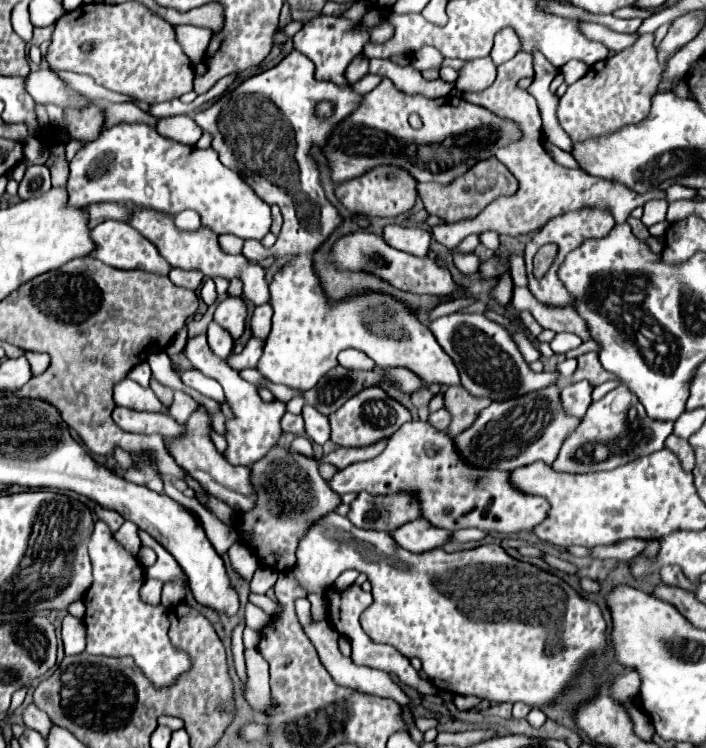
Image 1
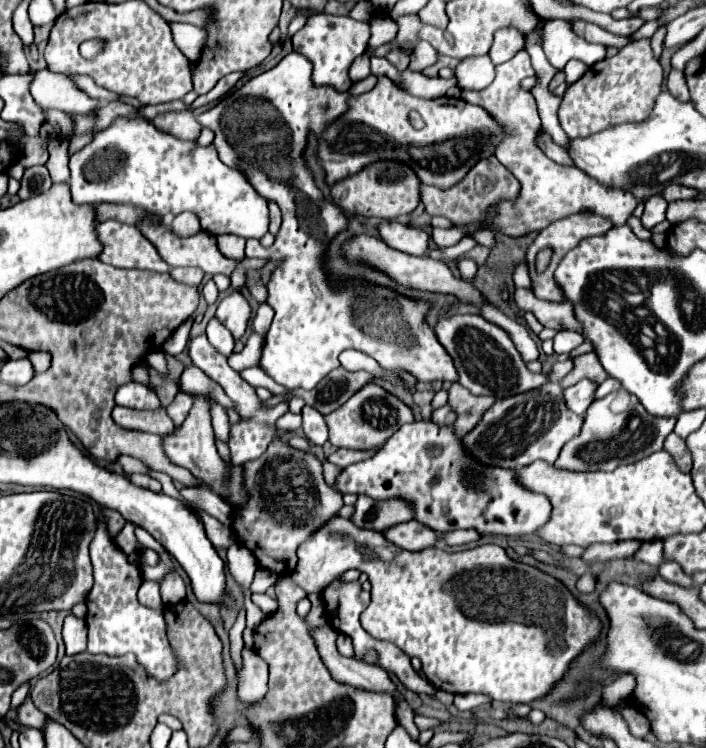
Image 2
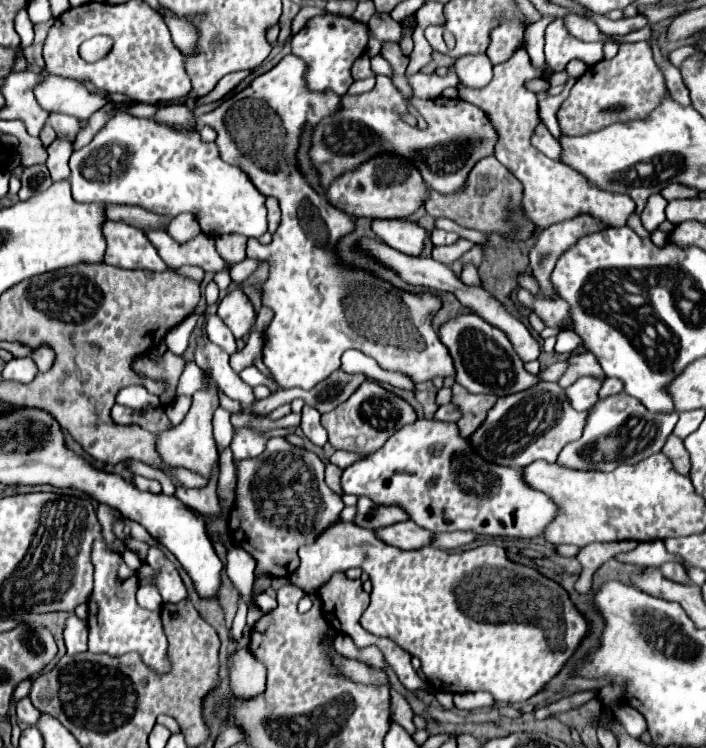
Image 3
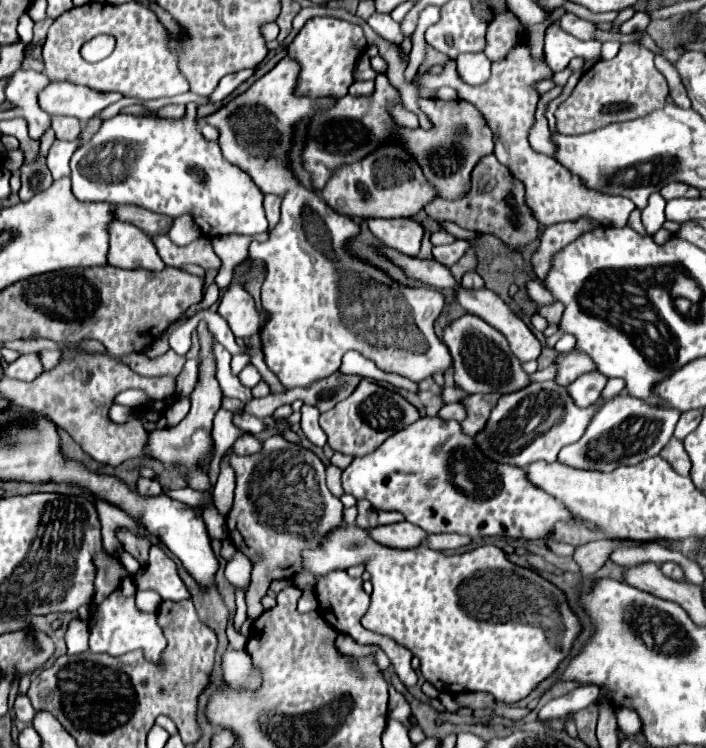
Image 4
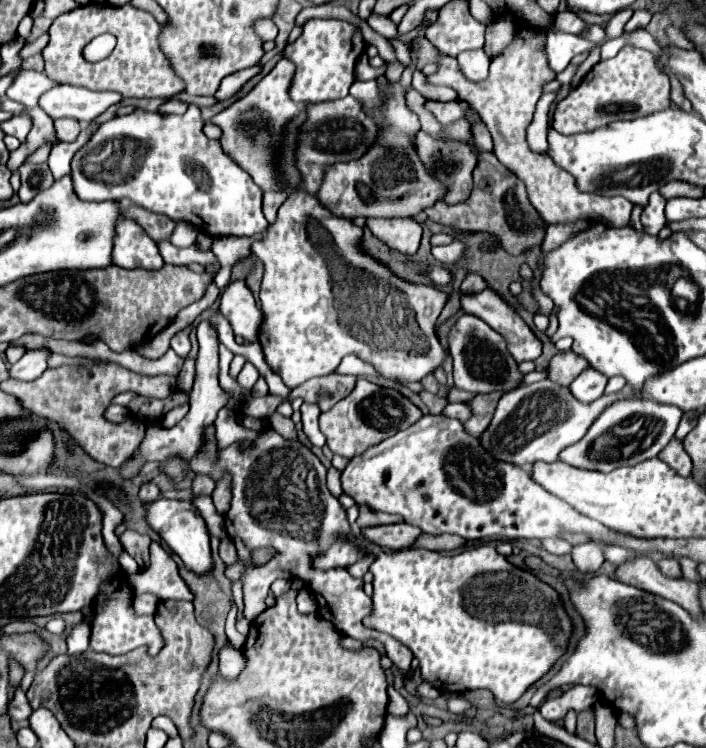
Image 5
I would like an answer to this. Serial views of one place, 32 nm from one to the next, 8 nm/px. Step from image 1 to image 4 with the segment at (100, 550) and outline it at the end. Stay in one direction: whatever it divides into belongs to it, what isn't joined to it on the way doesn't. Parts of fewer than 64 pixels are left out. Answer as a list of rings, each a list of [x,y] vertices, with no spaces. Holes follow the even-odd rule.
[[[106,552],[96,554],[96,566],[98,566],[96,594],[90,606],[90,650],[120,656],[142,648],[148,660],[158,662],[166,646],[166,638],[156,622],[156,614],[146,614],[136,608],[134,604],[136,586],[132,582],[132,576],[124,570],[122,564],[118,564],[114,556],[108,556]]]

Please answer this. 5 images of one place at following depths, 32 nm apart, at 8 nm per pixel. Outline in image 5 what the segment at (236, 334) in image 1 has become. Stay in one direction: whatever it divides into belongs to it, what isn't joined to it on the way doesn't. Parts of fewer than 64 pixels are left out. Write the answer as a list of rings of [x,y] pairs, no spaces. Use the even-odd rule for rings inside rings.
[[[234,280],[224,288],[220,296],[220,312],[230,320],[234,334],[242,336],[246,342],[256,342],[262,312],[244,280]]]

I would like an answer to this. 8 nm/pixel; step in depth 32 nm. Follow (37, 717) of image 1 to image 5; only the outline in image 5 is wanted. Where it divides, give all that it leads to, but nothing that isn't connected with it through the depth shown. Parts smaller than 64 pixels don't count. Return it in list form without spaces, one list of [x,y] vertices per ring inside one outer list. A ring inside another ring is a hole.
[[[22,690],[14,692],[14,698],[10,700],[6,714],[10,716],[10,720],[28,720],[28,716],[32,714],[32,708],[28,708],[28,700]]]

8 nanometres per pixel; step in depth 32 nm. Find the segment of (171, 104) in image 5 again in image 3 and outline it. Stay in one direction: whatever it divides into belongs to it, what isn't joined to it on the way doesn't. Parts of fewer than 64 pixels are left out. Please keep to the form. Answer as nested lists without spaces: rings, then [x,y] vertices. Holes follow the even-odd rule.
[[[176,104],[160,108],[154,118],[160,120],[160,122],[166,122],[166,124],[180,124],[182,128],[186,128],[186,126],[190,126],[190,122],[194,122],[194,120],[190,120],[188,108],[186,106],[176,106]]]

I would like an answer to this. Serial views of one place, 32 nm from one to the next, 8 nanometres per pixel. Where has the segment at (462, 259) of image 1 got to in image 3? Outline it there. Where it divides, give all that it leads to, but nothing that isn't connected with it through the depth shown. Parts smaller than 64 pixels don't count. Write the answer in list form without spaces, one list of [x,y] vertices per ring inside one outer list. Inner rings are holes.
[[[468,264],[468,266],[464,266],[464,270],[462,270],[462,274],[464,274],[464,284],[466,286],[480,286],[480,276],[478,276],[478,272],[476,272],[476,268],[472,266],[472,264]]]

